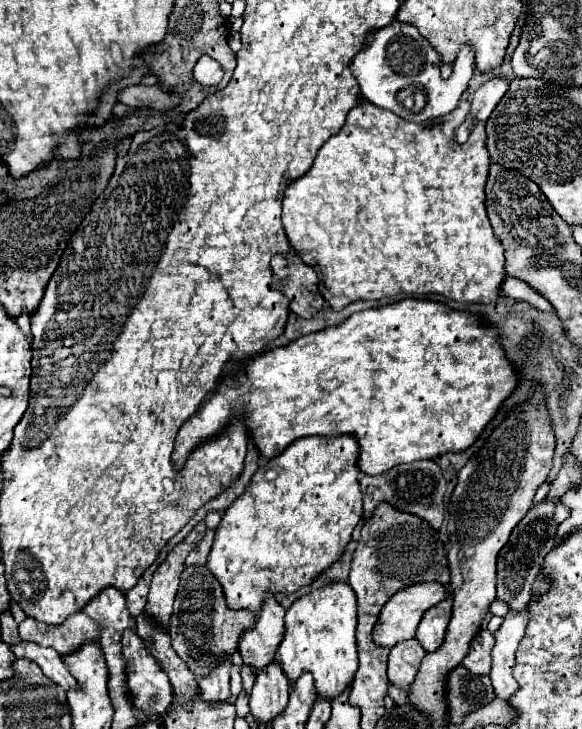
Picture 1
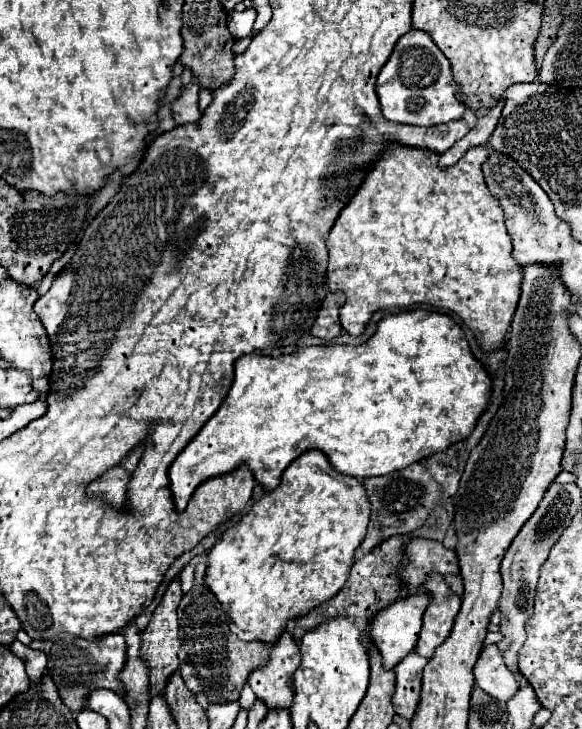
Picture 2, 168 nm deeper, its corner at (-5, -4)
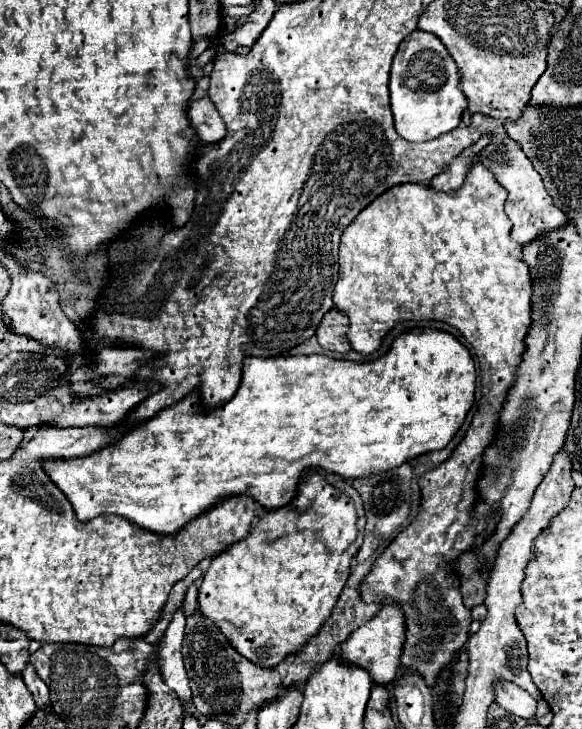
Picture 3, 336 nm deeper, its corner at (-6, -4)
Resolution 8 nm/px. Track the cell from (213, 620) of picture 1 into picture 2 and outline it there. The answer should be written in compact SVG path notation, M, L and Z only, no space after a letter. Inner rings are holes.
M193 586L181 600L179 608L179 660L181 678L195 696L205 696L209 704L225 704L239 700L243 686L253 670L267 664L269 646L261 642L239 640L227 624L227 616L219 606L219 600L207 590L207 586Z

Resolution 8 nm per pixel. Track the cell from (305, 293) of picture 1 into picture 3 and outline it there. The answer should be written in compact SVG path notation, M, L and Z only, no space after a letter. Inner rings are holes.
M332 308L328 314L324 314L324 318L316 330L316 338L318 338L320 346L326 350L348 352L350 342L346 338L346 330L348 330L348 316L344 312Z

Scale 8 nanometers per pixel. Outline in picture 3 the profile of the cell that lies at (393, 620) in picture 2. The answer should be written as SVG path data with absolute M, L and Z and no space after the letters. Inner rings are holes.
M398 602L382 606L382 610L364 626L354 630L350 638L340 646L340 654L346 662L362 666L370 672L370 678L382 686L388 686L400 670L400 654L404 650L404 614Z

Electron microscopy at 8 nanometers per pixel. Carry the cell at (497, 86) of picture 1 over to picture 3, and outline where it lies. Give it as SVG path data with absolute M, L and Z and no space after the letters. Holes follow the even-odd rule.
M484 134L478 142L474 142L464 152L460 152L456 158L452 158L452 162L448 162L448 166L444 166L444 170L430 180L430 186L436 188L436 190L442 190L442 192L456 190L464 182L464 176L468 172L468 166L474 162L474 158L478 156L478 152L488 142L490 142L490 134Z

